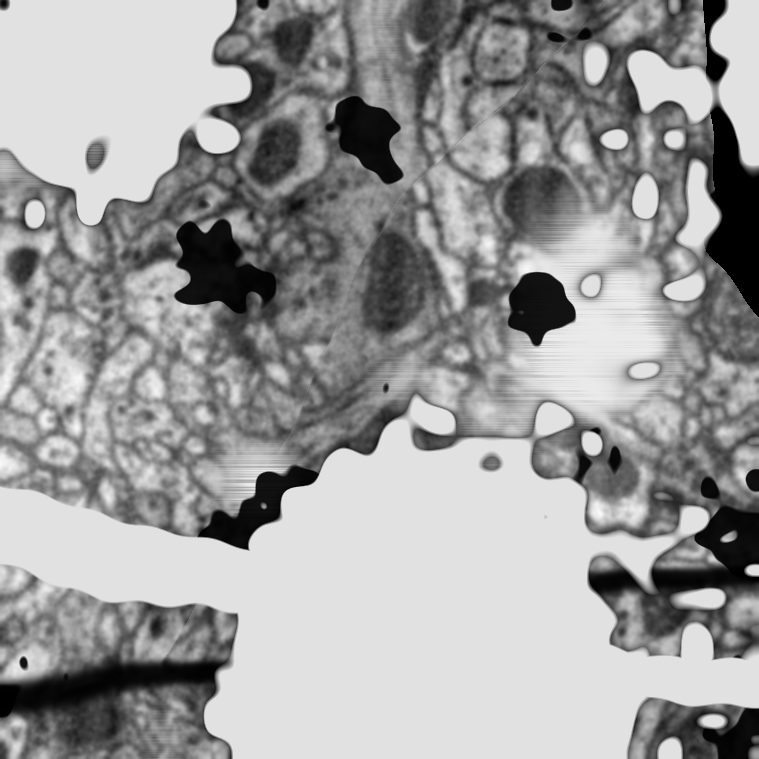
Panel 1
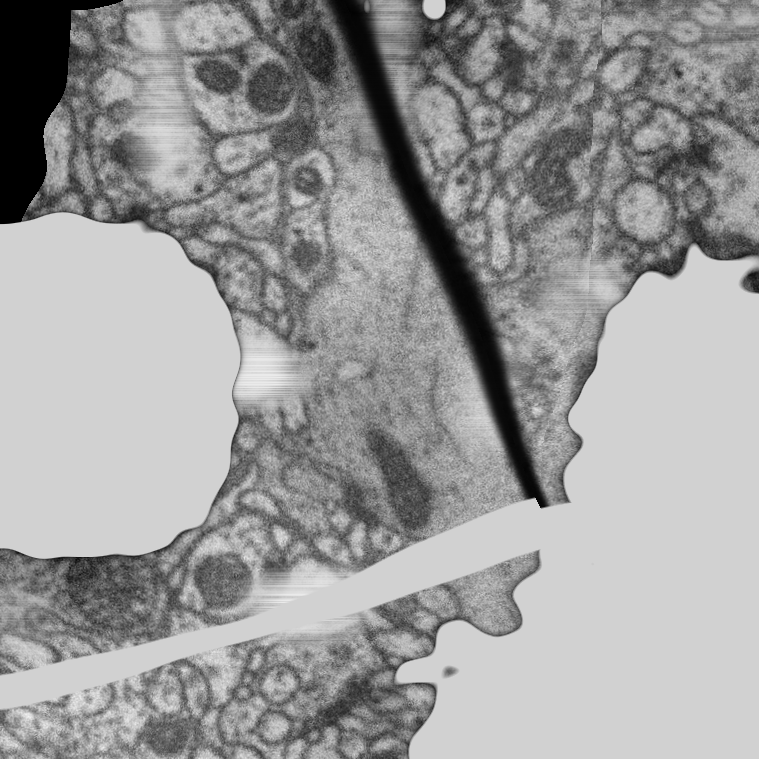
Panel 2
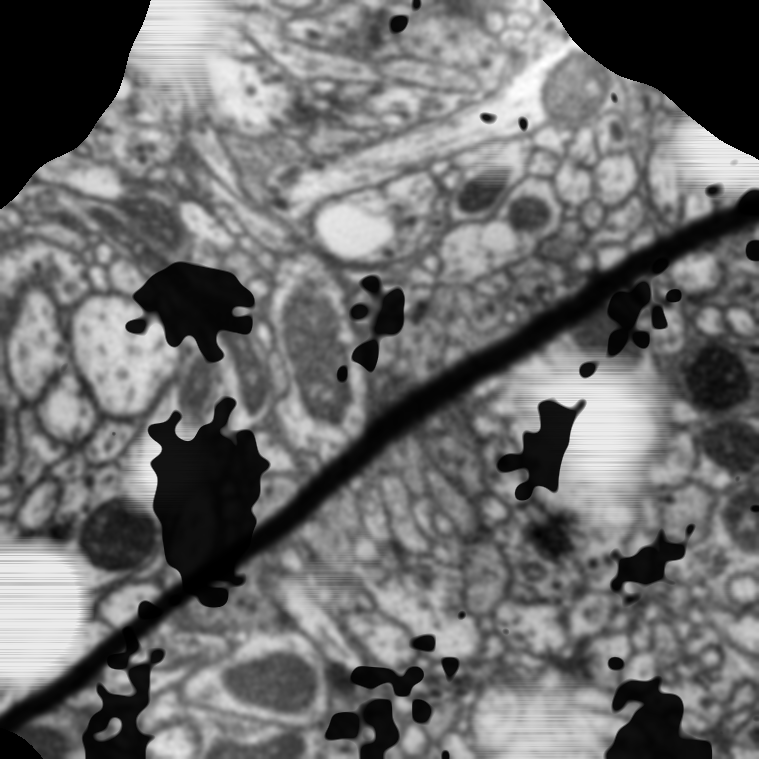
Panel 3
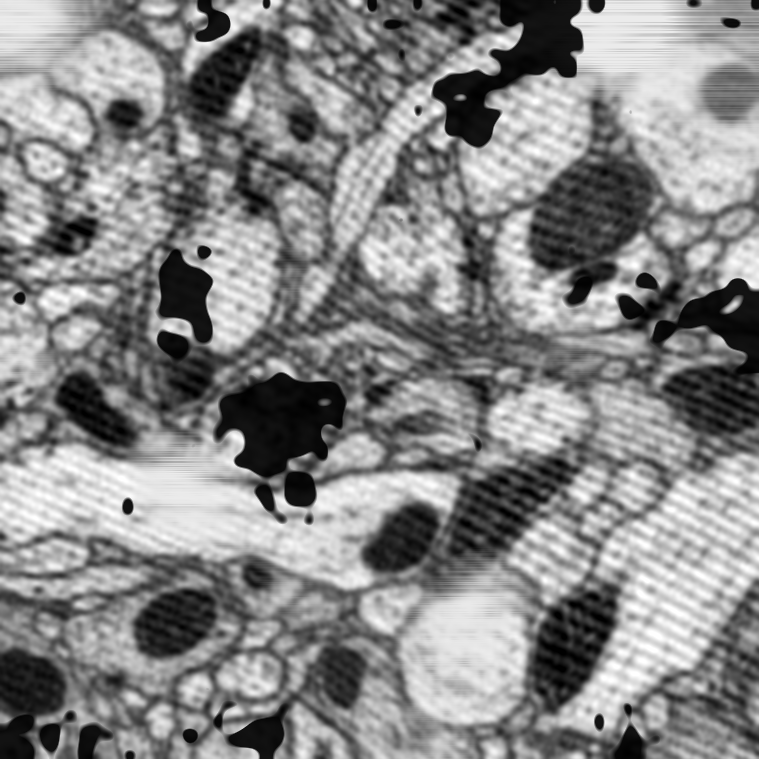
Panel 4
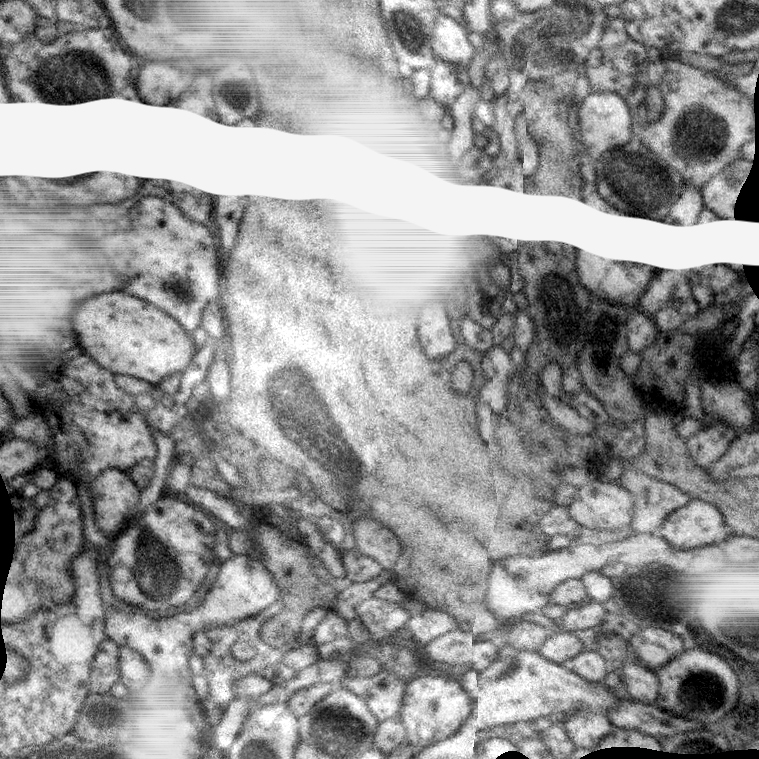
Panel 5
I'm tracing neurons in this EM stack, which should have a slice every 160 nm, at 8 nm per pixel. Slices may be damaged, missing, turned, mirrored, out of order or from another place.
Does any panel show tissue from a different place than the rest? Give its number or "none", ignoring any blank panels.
4

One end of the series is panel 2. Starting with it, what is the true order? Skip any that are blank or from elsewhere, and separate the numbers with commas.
2, 5, 1, 3

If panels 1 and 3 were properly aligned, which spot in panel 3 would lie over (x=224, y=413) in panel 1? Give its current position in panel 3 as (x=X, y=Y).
(x=458, y=521)

